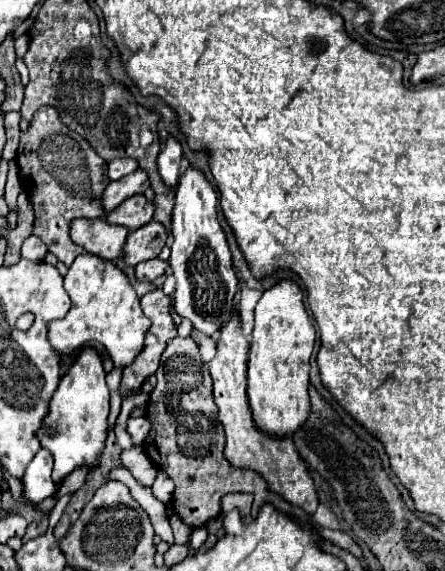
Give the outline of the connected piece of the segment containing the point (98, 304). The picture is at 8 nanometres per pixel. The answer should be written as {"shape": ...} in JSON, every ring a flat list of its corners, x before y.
{"shape":[[80,254,64,276,64,288,72,300,72,308,62,320,50,324,50,344,66,356,90,340,98,340,112,356,114,366,128,366,144,348,144,334,150,328,150,318,142,312,140,298,128,276,112,262,94,254]]}

